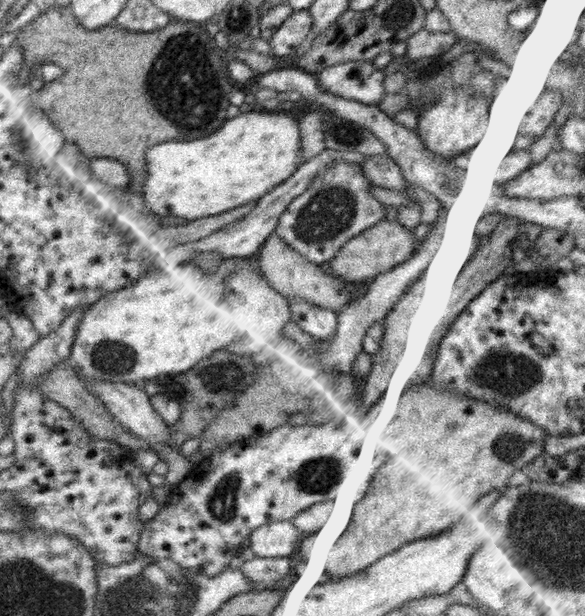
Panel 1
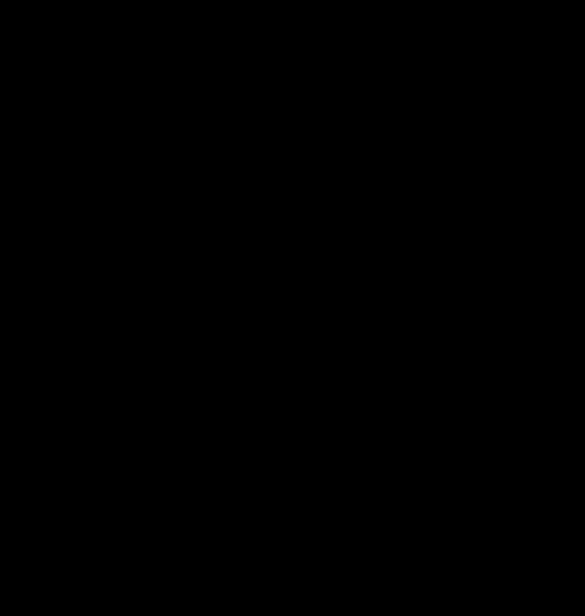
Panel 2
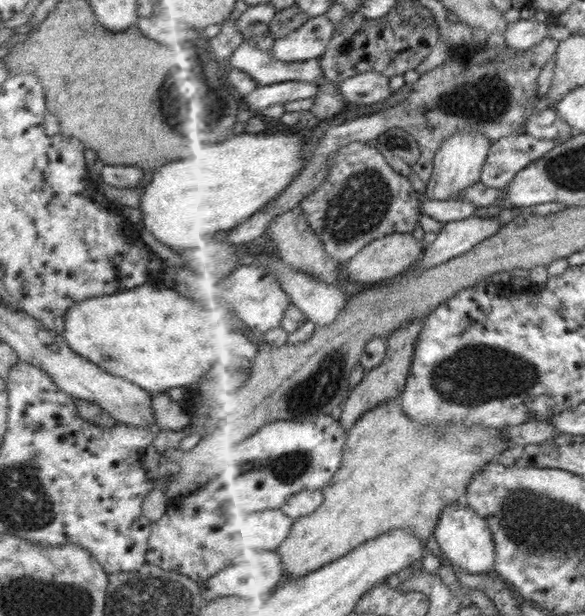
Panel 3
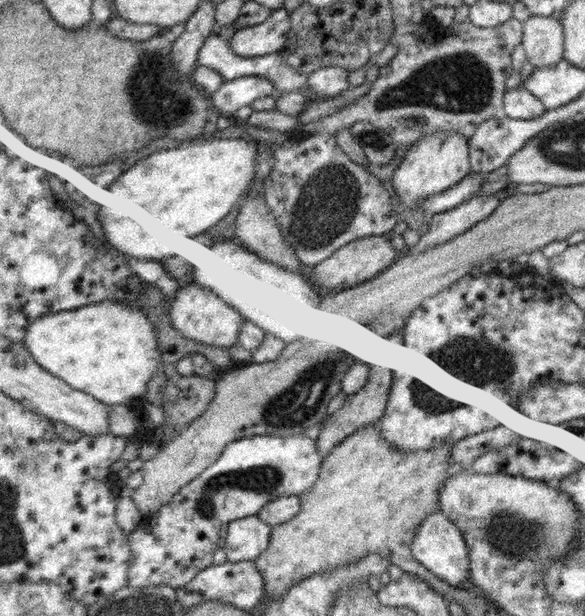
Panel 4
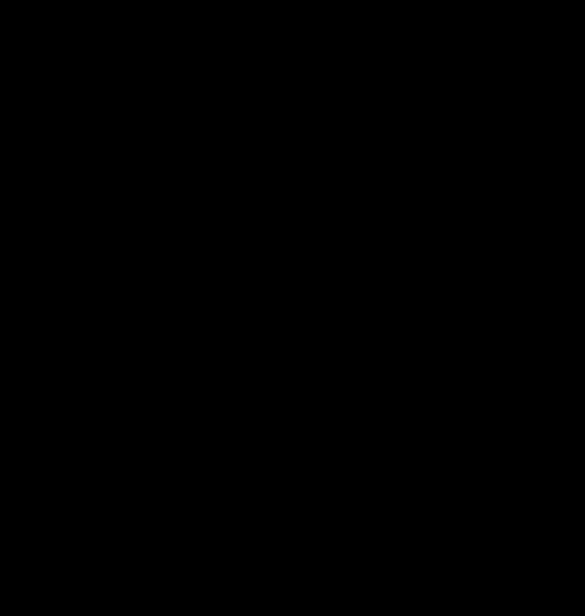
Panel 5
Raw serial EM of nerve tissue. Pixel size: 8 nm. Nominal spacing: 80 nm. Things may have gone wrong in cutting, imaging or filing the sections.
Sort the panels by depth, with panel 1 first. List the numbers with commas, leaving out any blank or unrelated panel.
1, 3, 4

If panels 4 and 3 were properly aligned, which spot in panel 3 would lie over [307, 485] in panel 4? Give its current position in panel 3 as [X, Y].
[323, 474]

